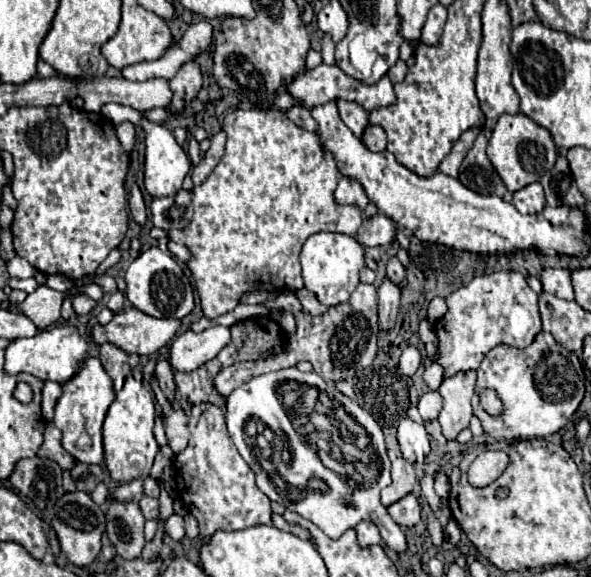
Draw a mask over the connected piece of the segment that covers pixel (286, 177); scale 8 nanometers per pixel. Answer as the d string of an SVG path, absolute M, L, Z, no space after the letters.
M234 109L234 111L228 111L226 117L224 117L224 123L222 123L222 129L226 131L226 147L224 147L224 155L220 159L220 163L214 167L214 171L208 175L208 179L200 185L196 185L192 189L192 205L194 205L194 217L190 219L190 225L186 225L186 229L172 229L168 233L168 237L184 247L188 247L190 251L190 261L186 263L188 269L192 271L192 277L194 277L194 283L196 283L196 291L200 295L200 305L202 305L202 313L206 319L216 319L224 313L230 313L234 311L234 307L240 303L240 297L244 293L250 293L250 291L292 291L300 303L302 303L302 309L304 313L310 313L310 315L320 315L324 313L328 307L322 305L314 293L310 293L306 287L304 287L304 281L302 281L302 275L300 275L300 249L304 245L304 241L308 239L308 235L314 235L314 233L320 233L320 231L332 231L332 233L346 233L346 235L356 235L358 231L358 225L362 223L362 211L354 205L338 205L334 201L334 189L338 185L338 179L340 179L340 173L336 169L336 161L330 153L322 151L320 143L318 143L318 135L312 133L312 131L306 131L298 125L294 125L282 111L274 109L274 111L256 111L256 109Z

